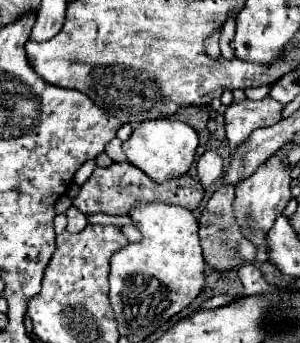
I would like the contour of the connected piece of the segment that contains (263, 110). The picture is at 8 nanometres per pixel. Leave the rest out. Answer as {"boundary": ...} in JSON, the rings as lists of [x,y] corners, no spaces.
{"boundary":[[[264,97],[262,101],[242,101],[228,105],[224,117],[226,117],[226,139],[230,145],[230,153],[236,153],[240,145],[248,141],[252,131],[270,127],[280,121],[282,105],[274,99]]]}

